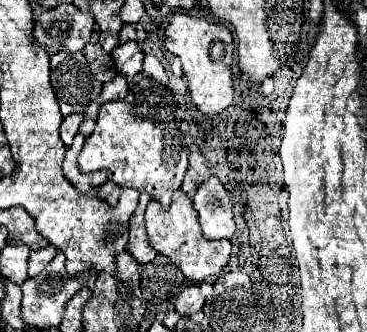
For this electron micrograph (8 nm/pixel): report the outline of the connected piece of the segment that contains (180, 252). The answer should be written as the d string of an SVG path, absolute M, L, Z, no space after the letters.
M183 191L173 193L173 201L171 201L169 209L163 209L159 201L151 199L147 205L147 213L145 213L145 227L147 227L149 243L153 245L153 249L157 253L169 257L189 281L213 279L219 275L219 271L229 261L231 243L227 239L211 241L211 239L203 237L201 227L199 227L199 215L193 209L193 201Z

